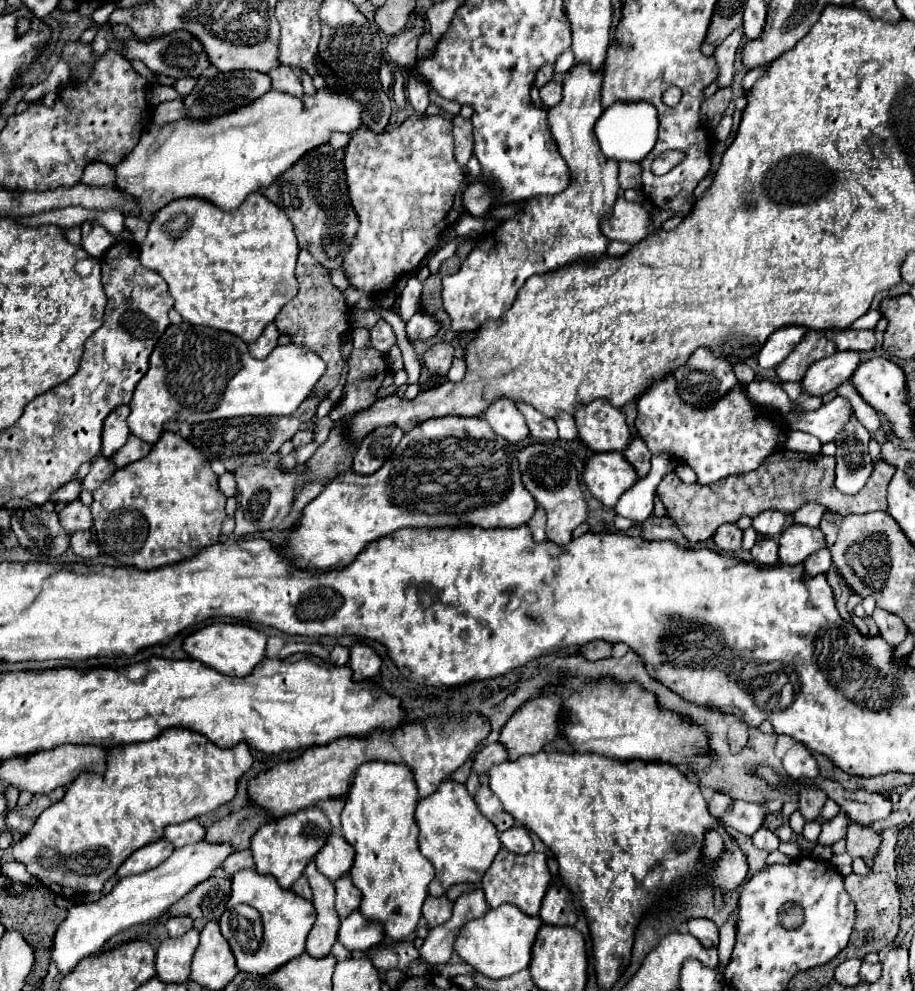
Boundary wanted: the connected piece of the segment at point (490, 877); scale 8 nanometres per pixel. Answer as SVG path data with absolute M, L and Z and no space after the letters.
M501 847L493 865L489 867L489 871L485 873L485 877L481 881L481 889L483 889L485 899L491 909L497 909L503 903L513 903L523 913L537 915L539 907L541 907L541 899L543 899L549 883L551 883L551 873L547 869L543 853L531 851L527 855L515 855L511 851L505 851L505 847Z

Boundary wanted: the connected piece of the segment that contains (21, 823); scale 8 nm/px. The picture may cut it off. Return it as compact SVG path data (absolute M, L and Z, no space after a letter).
M57 787L57 791L51 791L49 795L35 795L33 801L23 807L23 809L13 809L9 811L7 815L7 827L13 831L21 831L21 833L27 833L33 829L37 817L47 809L51 807L53 803L57 803L61 797L65 795L65 787Z

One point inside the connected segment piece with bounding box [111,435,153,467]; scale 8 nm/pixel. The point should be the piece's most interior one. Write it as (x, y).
(134, 449)

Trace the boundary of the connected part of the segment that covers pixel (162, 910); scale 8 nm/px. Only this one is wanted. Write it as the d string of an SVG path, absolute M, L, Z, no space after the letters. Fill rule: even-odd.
M205 841L175 849L173 855L161 863L161 867L155 867L153 871L145 871L141 875L123 877L109 895L103 895L95 903L83 903L73 905L69 909L67 919L57 927L53 935L53 947L51 947L51 963L55 963L57 971L61 975L67 975L85 955L93 955L99 951L107 939L113 935L141 925L157 921L161 915L167 913L167 909L183 899L197 883L211 877L213 869L217 869L225 857L231 855L229 845L209 845Z

